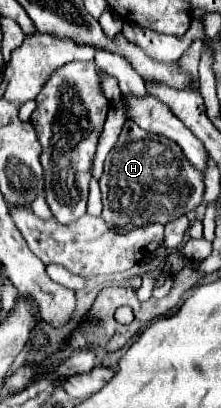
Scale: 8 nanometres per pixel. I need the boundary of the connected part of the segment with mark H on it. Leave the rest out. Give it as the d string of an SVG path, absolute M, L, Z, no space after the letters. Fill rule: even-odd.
M127 120L123 132L107 154L103 176L99 180L103 194L101 218L109 228L137 228L151 222L167 224L193 212L203 202L203 172L183 156L177 144L167 144L167 138L143 132L141 126Z

